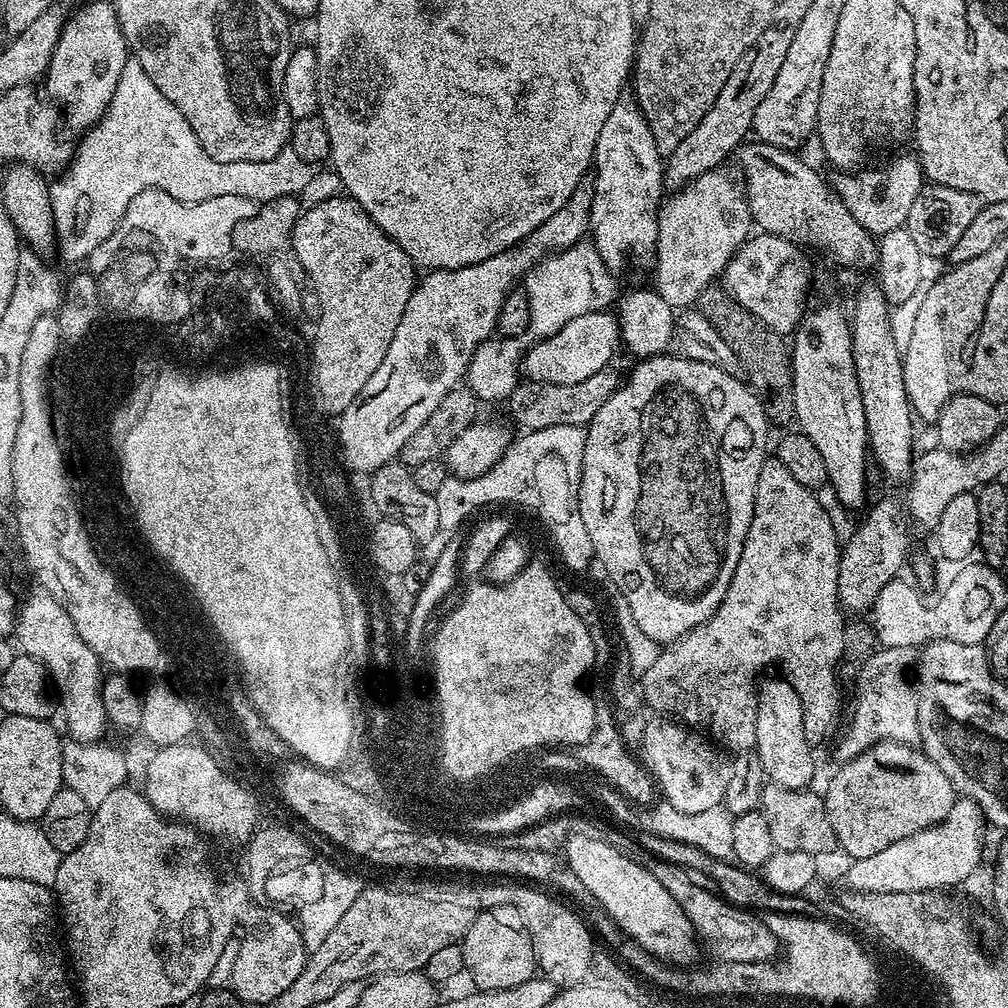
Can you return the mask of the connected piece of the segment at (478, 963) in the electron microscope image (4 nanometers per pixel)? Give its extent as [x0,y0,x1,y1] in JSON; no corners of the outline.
[462,910,538,992]

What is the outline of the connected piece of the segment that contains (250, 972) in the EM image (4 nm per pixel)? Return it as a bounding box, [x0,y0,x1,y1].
[229,908,308,1005]

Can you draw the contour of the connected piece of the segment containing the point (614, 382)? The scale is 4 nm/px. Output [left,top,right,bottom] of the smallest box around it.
[506,370,622,430]

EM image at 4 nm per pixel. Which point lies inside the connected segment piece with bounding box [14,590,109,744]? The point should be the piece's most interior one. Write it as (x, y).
(44, 628)

